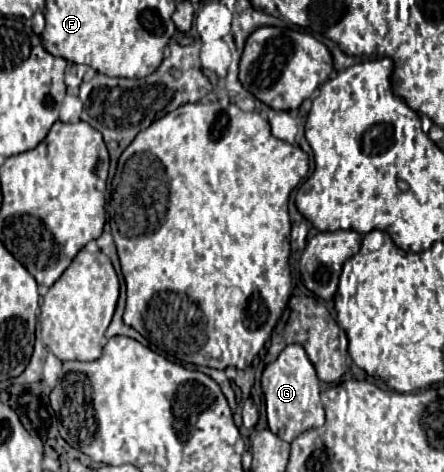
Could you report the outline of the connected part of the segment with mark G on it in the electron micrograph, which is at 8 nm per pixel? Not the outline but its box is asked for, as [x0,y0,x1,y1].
[262,344,324,442]

